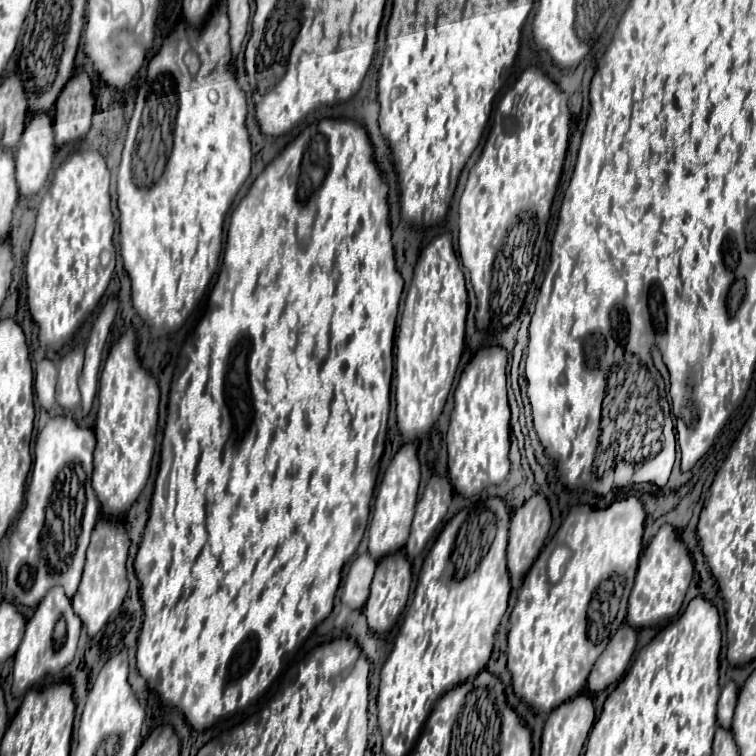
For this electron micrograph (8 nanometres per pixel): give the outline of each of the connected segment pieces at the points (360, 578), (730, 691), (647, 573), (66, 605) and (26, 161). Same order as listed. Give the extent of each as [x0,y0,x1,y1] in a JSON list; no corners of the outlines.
[[342,552,376,608],[718,680,738,728],[626,524,694,628],[12,588,82,696],[14,112,54,196]]

